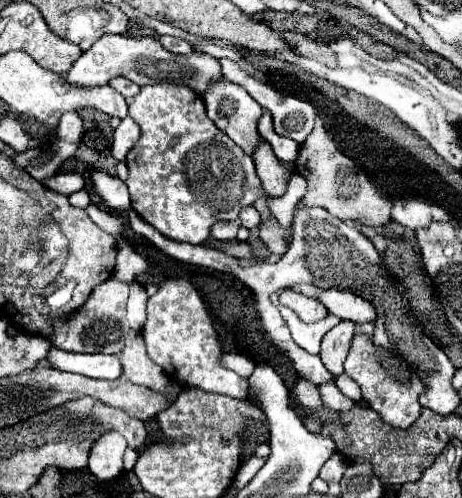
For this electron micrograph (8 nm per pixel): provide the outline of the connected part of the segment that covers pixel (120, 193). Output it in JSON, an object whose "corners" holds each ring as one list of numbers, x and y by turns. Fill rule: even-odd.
{"corners":[[90,168,88,170,90,180,94,184,96,194,116,212,128,212,130,210,130,196,128,196,128,186,124,180,118,176,110,176,104,170]]}

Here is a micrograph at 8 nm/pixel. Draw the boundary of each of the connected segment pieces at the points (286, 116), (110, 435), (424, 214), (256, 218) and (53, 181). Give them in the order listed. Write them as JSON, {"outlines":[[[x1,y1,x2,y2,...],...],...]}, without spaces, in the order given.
{"outlines":[[[222,58,220,64,222,64,222,74,224,74,224,78,226,78,228,82,234,82,234,84,242,86,254,100,260,102,260,106,262,106,264,110,268,110,268,112,272,114,274,130,276,130,280,136,292,138,292,140,296,140,298,144,302,144,302,142,308,138,308,134,310,134,312,128,314,128,314,118,316,118,316,110,314,110,312,104,308,104,308,102,304,102,304,100,300,100,300,98,292,98,292,96,280,94,278,90,270,88,268,84,264,84,264,82,252,78,248,72,244,72,244,70,242,70,236,62,232,62,232,60]],[[114,430,106,432,90,450,88,470,100,482,110,482,110,480,118,478,124,470,122,458,124,458,126,448,128,448,128,444,124,442,124,436,120,436]],[[418,198,396,200,394,208,392,208,392,218,396,222,400,222,402,226,412,228,412,230,430,226,430,222,432,222,430,206,424,200,418,200]],[[246,206,242,212,240,212,240,220,242,220,242,226,246,228,256,228,260,224,260,214,254,206]],[[66,172,66,174,56,174,56,176,48,178,48,180,44,180,44,184,54,192,70,196,70,194,84,188,84,178,78,172]]]}

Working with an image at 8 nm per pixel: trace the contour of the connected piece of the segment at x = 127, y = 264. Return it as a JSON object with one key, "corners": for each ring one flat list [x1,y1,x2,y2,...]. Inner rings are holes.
{"corners":[[118,242,118,254,116,254,116,266,114,266,114,276,120,282,134,282,136,276,144,274,148,270,148,262,134,252,134,248,126,242]]}

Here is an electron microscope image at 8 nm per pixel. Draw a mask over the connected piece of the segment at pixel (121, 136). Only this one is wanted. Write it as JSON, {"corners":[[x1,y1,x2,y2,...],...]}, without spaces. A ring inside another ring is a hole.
{"corners":[[126,116,126,118,120,122,120,126,114,130,112,156,114,156,116,160,124,160,126,154,130,152,130,148,138,142,138,138,140,138,140,128,138,128,138,124,136,124,130,116]]}

